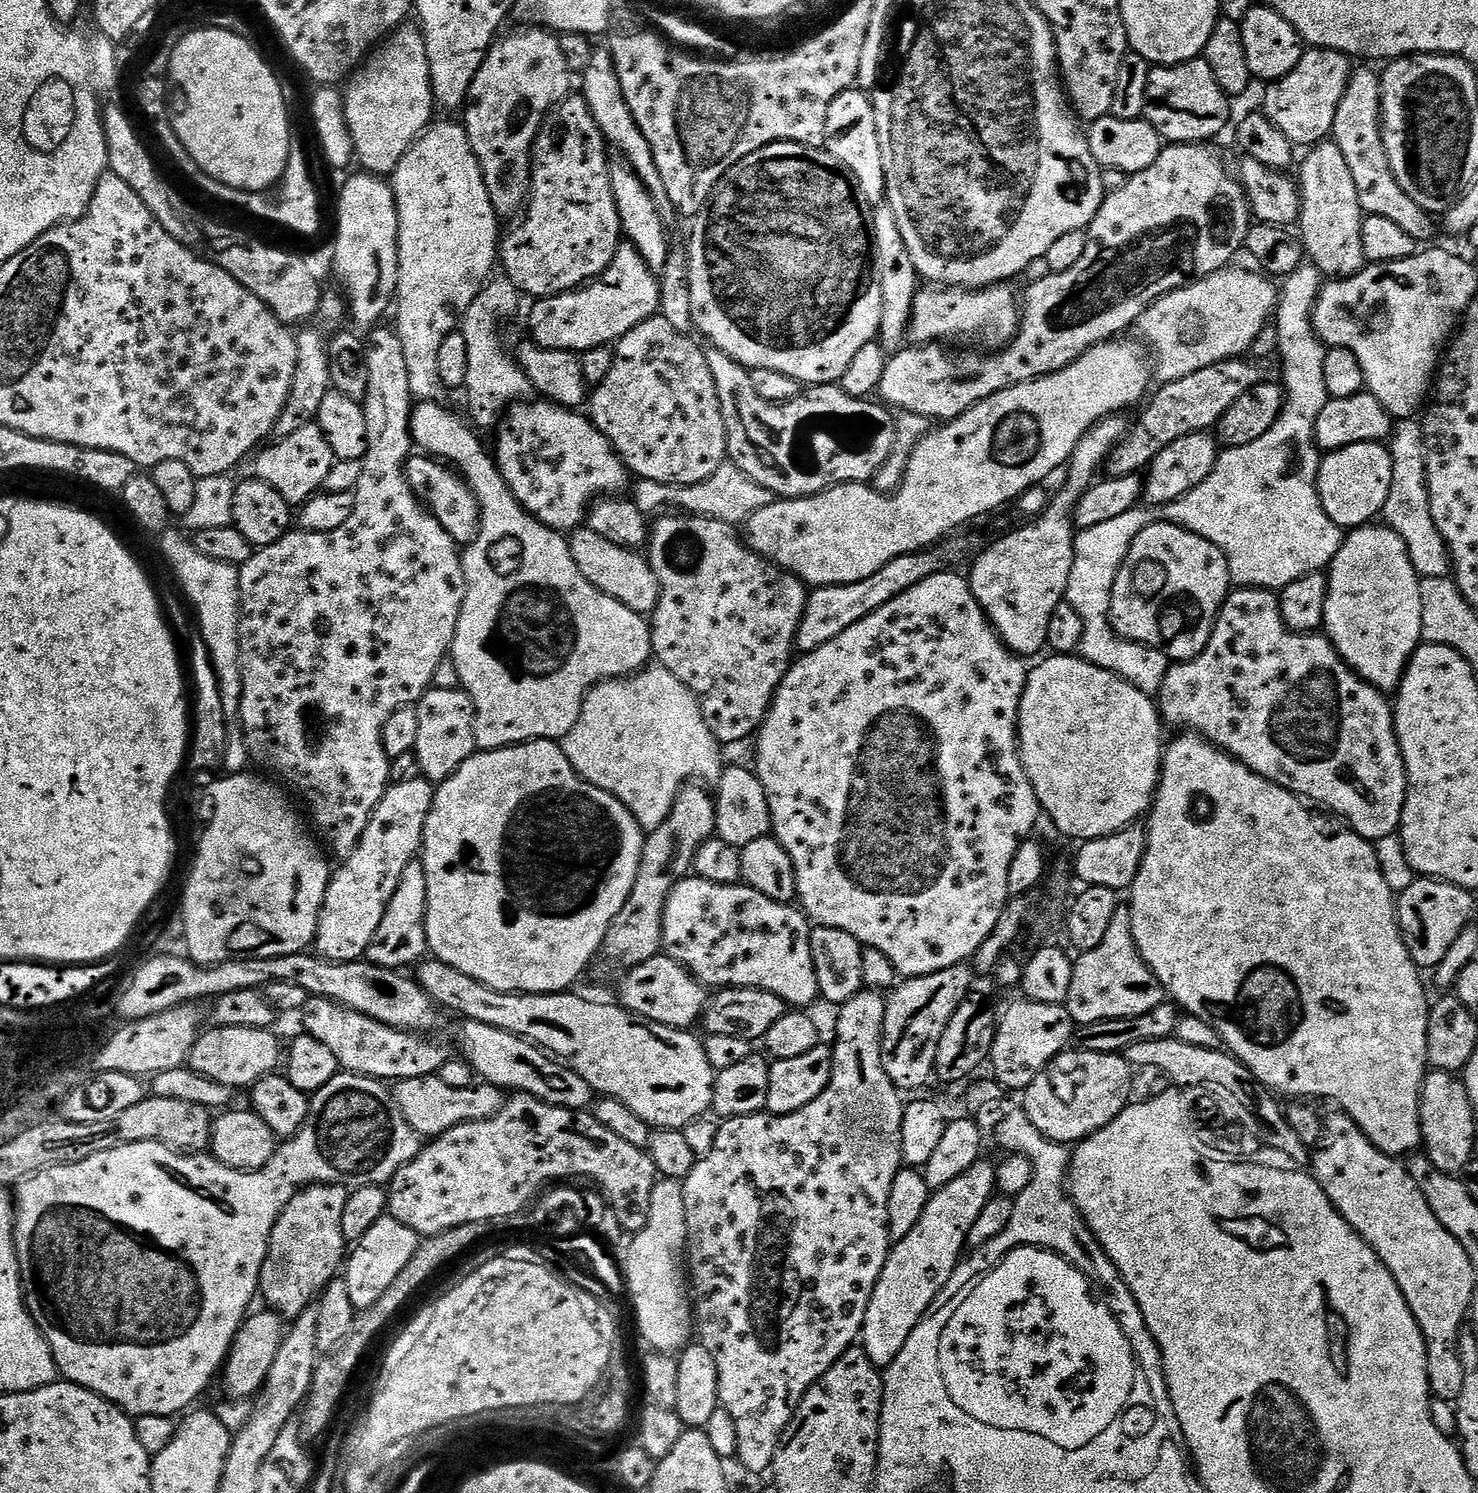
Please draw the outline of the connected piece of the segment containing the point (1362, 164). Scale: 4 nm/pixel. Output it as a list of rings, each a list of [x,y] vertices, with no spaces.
[[[1357,67],[1353,71],[1346,86],[1346,94],[1342,94],[1342,102],[1338,102],[1338,114],[1334,114],[1331,143],[1336,144],[1338,150],[1342,150],[1342,154],[1350,166],[1350,175],[1354,177],[1354,186],[1358,186],[1358,202],[1364,213],[1378,218],[1390,218],[1390,222],[1395,222],[1399,228],[1406,230],[1406,234],[1410,234],[1410,238],[1414,238],[1418,242],[1424,242],[1424,240],[1430,239],[1435,234],[1436,228],[1438,232],[1437,221],[1435,224],[1432,221],[1435,220],[1433,213],[1426,211],[1422,206],[1418,206],[1418,202],[1414,202],[1414,198],[1410,198],[1410,194],[1406,194],[1406,190],[1402,190],[1402,186],[1398,186],[1398,182],[1390,170],[1390,158],[1386,154],[1384,134],[1380,127],[1380,103],[1382,102],[1380,82],[1382,76],[1379,71],[1375,72],[1372,69],[1375,67],[1364,67],[1368,68]]]

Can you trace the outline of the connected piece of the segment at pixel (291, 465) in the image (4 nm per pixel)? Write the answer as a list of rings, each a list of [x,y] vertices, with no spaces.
[[[315,422],[302,426],[302,430],[294,434],[281,436],[275,442],[277,444],[269,443],[259,449],[255,457],[255,479],[274,486],[274,490],[278,490],[278,494],[282,494],[288,504],[303,505],[305,500],[311,500],[323,489],[326,474],[330,474],[334,463],[330,442],[326,442],[322,430]]]

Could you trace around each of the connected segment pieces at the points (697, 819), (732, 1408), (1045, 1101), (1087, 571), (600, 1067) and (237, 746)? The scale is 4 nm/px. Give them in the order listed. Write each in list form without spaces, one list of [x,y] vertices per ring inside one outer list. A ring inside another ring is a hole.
[[[700,782],[685,784],[676,795],[676,801],[666,822],[662,822],[658,830],[645,835],[642,858],[638,866],[638,878],[634,878],[634,890],[630,890],[630,898],[626,898],[626,906],[618,910],[618,918],[614,918],[598,953],[598,965],[600,964],[602,971],[618,972],[621,970],[622,972],[634,966],[642,966],[642,962],[650,962],[650,958],[661,955],[664,946],[662,930],[664,929],[666,902],[676,883],[693,871],[698,850],[707,840],[716,836],[716,802],[713,793],[709,789],[707,792],[704,788],[707,787]]]
[[[861,990],[858,994],[854,994],[854,998],[850,998],[845,1004],[839,1005],[838,1012],[840,1012],[840,1017],[836,1020],[836,1044],[833,1043],[831,1045],[832,1077],[826,1086],[826,1090],[822,1090],[822,1094],[818,1094],[818,1098],[814,1098],[814,1102],[810,1102],[798,1109],[797,1112],[791,1112],[785,1116],[773,1116],[767,1111],[762,1111],[755,1112],[752,1116],[736,1116],[732,1120],[724,1120],[721,1123],[721,1128],[716,1132],[716,1137],[712,1140],[712,1149],[705,1156],[703,1153],[697,1159],[694,1170],[690,1170],[690,1174],[682,1182],[684,1197],[686,1198],[686,1226],[688,1227],[686,1271],[690,1277],[690,1292],[694,1297],[694,1328],[698,1333],[699,1343],[704,1344],[706,1350],[710,1350],[710,1354],[714,1358],[714,1366],[718,1366],[720,1407],[726,1409],[730,1414],[730,1418],[734,1418],[734,1427],[738,1430],[738,1450],[736,1451],[735,1459],[737,1461],[740,1460],[741,1466],[748,1472],[767,1473],[771,1469],[782,1434],[786,1430],[786,1426],[794,1418],[794,1414],[798,1410],[802,1398],[810,1390],[810,1386],[817,1384],[822,1378],[822,1374],[826,1374],[826,1370],[830,1370],[830,1366],[834,1366],[834,1362],[838,1362],[838,1358],[842,1358],[844,1351],[853,1347],[860,1340],[860,1331],[866,1318],[866,1306],[870,1306],[870,1298],[874,1294],[874,1286],[882,1274],[882,1266],[886,1266],[886,1258],[890,1251],[890,1245],[893,1243],[890,1226],[888,1225],[890,1222],[890,1190],[894,1186],[894,1178],[900,1173],[904,1164],[904,1159],[902,1158],[902,1118],[904,1117],[906,1100],[903,1100],[905,1097],[902,1095],[901,1089],[897,1088],[894,1082],[890,1082],[890,1078],[882,1066],[882,1038],[884,1037],[886,1000],[879,991]]]
[[[1065,1050],[1025,1089],[1024,1111],[1046,1138],[1065,1146],[1077,1144],[1104,1128],[1128,1107],[1133,1099],[1132,1075],[1134,1069],[1121,1053]]]
[[[1137,506],[1111,522],[1077,531],[1074,546],[1074,566],[1068,579],[1066,603],[1078,610],[1082,617],[1082,642],[1079,655],[1107,672],[1113,672],[1130,682],[1147,696],[1155,697],[1160,691],[1170,667],[1168,655],[1162,650],[1139,644],[1120,636],[1112,628],[1112,591],[1118,578],[1118,570],[1138,534],[1147,524],[1157,523],[1157,509],[1152,506]]]
[[[435,958],[421,960],[415,969],[414,979],[443,1011],[445,1008],[448,1012],[457,1012],[464,1020],[482,1022],[491,1028],[506,1030],[523,1040],[539,1044],[545,1052],[559,1058],[582,1078],[586,1078],[593,1093],[613,1096],[626,1102],[626,1106],[630,1106],[630,1110],[634,1110],[634,1114],[638,1114],[638,1118],[645,1120],[652,1128],[684,1130],[689,1127],[687,1124],[691,1120],[698,1119],[704,1111],[707,1113],[711,1109],[716,1073],[706,1058],[701,1037],[691,1036],[691,1031],[650,1022],[616,1002],[599,1004],[584,996],[571,996],[573,993],[568,990],[543,994],[499,992],[478,982],[478,978],[470,978],[470,974],[462,974],[462,970],[454,970],[454,966]]]
[[[169,530],[159,537],[160,548],[166,559],[172,563],[184,592],[190,603],[196,607],[200,619],[198,636],[208,647],[209,658],[216,672],[220,687],[222,711],[225,715],[228,735],[223,767],[229,773],[240,774],[250,764],[248,747],[244,741],[244,727],[240,721],[240,695],[242,694],[242,674],[240,673],[240,574],[233,565],[214,562],[196,549],[195,543],[183,531]]]

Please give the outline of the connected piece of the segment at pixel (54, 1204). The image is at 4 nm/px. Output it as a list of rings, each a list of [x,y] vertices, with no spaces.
[[[341,1070],[334,1078],[330,1078],[330,1082],[326,1082],[326,1086],[322,1086],[322,1090],[311,1093],[306,1122],[277,1147],[274,1158],[270,1158],[270,1162],[266,1162],[266,1166],[262,1166],[262,1170],[257,1172],[239,1172],[227,1168],[208,1154],[175,1152],[173,1148],[158,1142],[134,1142],[123,1144],[114,1150],[102,1150],[102,1154],[94,1154],[77,1164],[46,1168],[29,1176],[27,1180],[20,1181],[14,1188],[14,1238],[16,1257],[20,1263],[20,1280],[24,1284],[24,1302],[54,1354],[57,1373],[67,1383],[77,1384],[106,1398],[133,1418],[176,1418],[187,1413],[193,1407],[191,1404],[211,1386],[212,1379],[215,1376],[217,1379],[234,1338],[253,1307],[252,1299],[257,1299],[262,1266],[268,1257],[268,1243],[284,1207],[301,1190],[314,1184],[341,1184],[349,1190],[375,1184],[387,1185],[394,1178],[394,1174],[398,1174],[398,1170],[406,1166],[406,1162],[419,1154],[421,1147],[422,1138],[402,1114],[393,1089],[385,1081]]]

